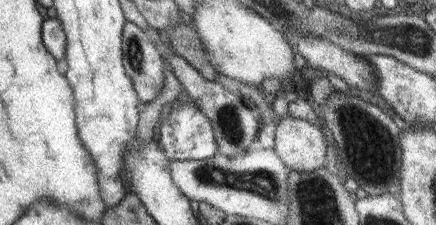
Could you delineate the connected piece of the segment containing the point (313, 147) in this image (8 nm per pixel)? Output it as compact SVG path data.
M286 115L276 124L275 131L273 150L292 171L311 172L326 166L328 143L317 126Z

